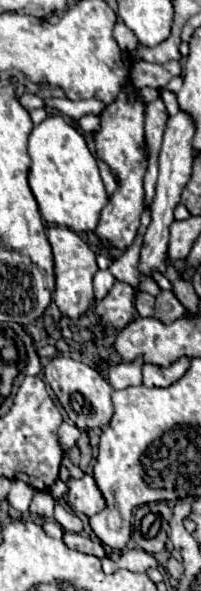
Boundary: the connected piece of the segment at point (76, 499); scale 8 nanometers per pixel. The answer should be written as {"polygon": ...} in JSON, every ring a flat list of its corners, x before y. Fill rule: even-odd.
{"polygon":[[84,476,82,480,72,478,68,482,68,504,72,510,82,512,86,516,94,516,106,508,106,500,102,492,98,490,96,482,92,482,92,476]]}

